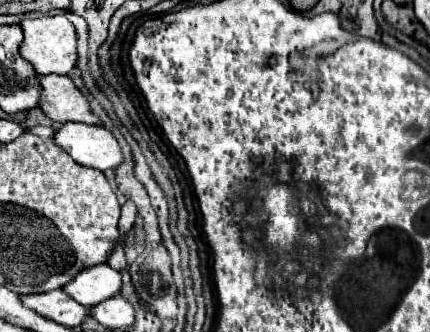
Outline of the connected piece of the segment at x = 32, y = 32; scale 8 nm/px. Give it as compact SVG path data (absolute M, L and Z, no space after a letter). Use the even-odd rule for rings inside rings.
M43 16L37 20L23 20L21 22L25 40L21 46L23 58L27 58L39 74L69 74L71 68L77 64L77 32L75 26L63 16Z

